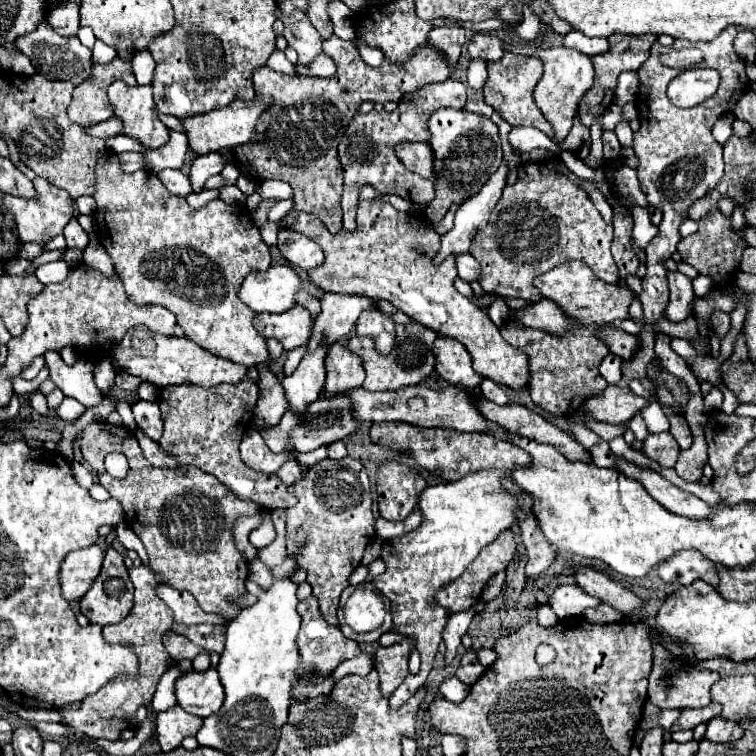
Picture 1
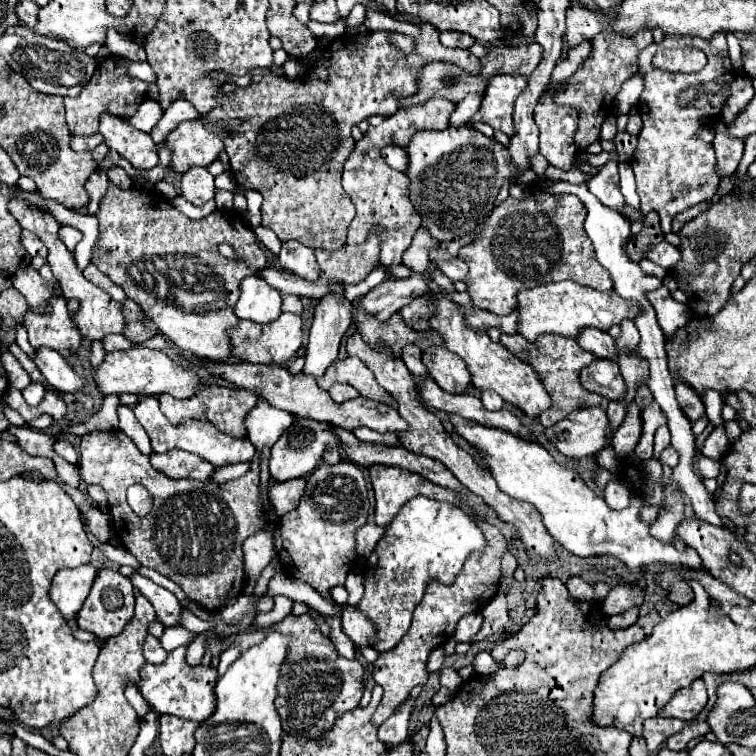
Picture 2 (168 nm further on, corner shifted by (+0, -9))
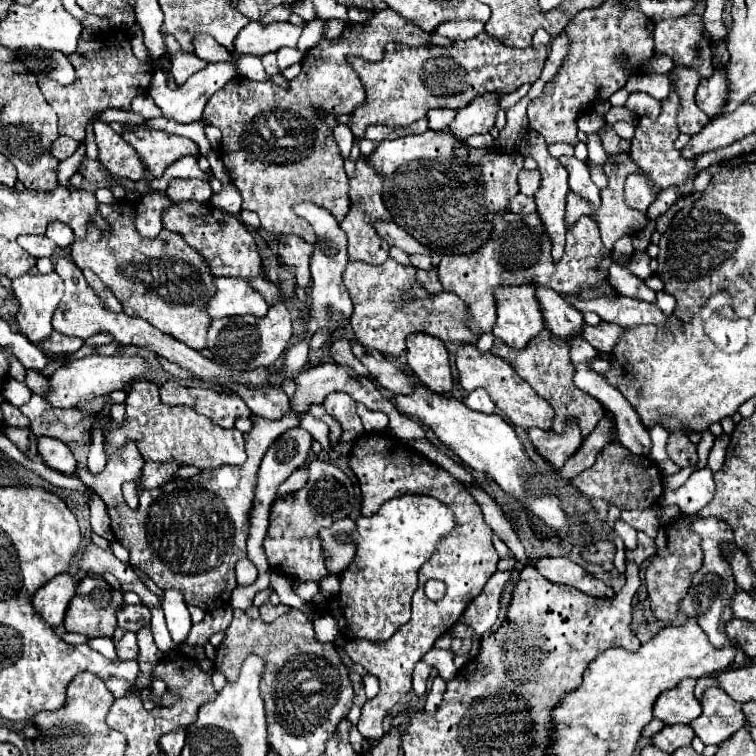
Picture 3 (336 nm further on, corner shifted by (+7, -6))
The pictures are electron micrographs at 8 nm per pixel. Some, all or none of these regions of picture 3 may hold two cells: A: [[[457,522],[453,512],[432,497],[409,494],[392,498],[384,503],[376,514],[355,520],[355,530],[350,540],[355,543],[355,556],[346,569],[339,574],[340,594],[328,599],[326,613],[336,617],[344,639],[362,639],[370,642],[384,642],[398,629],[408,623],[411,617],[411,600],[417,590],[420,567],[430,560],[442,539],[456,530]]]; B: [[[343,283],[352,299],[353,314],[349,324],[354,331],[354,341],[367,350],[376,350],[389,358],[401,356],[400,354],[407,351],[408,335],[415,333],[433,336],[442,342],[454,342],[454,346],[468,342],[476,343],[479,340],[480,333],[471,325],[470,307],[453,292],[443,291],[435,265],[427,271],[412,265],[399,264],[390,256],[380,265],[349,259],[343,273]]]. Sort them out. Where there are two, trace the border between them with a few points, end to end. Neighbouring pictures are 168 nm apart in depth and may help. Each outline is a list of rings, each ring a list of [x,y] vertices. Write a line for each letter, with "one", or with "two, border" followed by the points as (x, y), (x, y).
A: one
B: two, border (417, 269), (415, 272), (416, 281), (428, 293), (434, 294), (443, 291)

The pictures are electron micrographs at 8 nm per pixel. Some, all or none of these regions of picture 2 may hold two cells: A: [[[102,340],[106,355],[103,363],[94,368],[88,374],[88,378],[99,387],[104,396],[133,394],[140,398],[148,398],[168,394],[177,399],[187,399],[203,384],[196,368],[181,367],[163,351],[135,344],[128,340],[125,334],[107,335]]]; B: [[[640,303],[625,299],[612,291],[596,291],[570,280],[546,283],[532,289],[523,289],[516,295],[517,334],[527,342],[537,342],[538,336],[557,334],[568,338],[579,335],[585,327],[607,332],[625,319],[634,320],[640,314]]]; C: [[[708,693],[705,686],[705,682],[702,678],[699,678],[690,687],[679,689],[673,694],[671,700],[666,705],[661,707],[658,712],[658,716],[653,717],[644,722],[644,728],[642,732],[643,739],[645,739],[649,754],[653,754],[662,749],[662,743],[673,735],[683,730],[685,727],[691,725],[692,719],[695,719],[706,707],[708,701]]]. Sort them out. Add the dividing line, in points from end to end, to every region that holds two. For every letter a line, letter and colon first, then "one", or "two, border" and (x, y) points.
A: two, border (136, 344), (124, 350), (110, 350), (106, 353)
B: one
C: two, border (658, 716), (676, 717), (690, 721)

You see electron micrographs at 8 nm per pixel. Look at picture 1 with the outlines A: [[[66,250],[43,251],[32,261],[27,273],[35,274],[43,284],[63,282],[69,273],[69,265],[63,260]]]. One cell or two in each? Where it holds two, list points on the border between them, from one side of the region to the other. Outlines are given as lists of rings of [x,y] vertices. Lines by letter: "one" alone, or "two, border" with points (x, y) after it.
A: two, border (62, 259), (46, 261), (34, 273)

